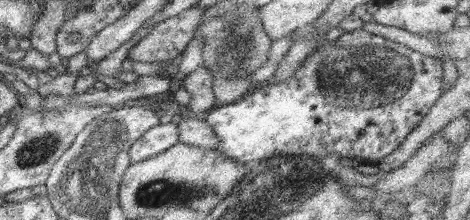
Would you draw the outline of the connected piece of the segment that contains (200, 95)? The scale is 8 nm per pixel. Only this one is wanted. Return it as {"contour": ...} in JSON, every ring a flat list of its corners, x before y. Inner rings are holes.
{"contour":[[200,66,183,81,182,87,191,95,192,101,186,106,186,113,196,118,203,118,210,109,216,106,213,91,212,74,206,66]]}

